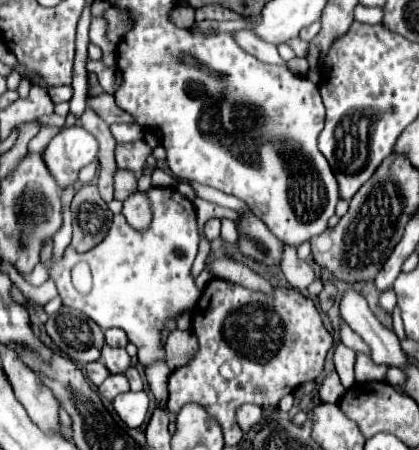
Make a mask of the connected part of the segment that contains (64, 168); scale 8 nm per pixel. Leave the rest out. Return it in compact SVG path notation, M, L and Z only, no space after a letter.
M78 124L60 130L42 154L58 186L74 184L80 168L94 162L96 156L98 156L98 140Z

